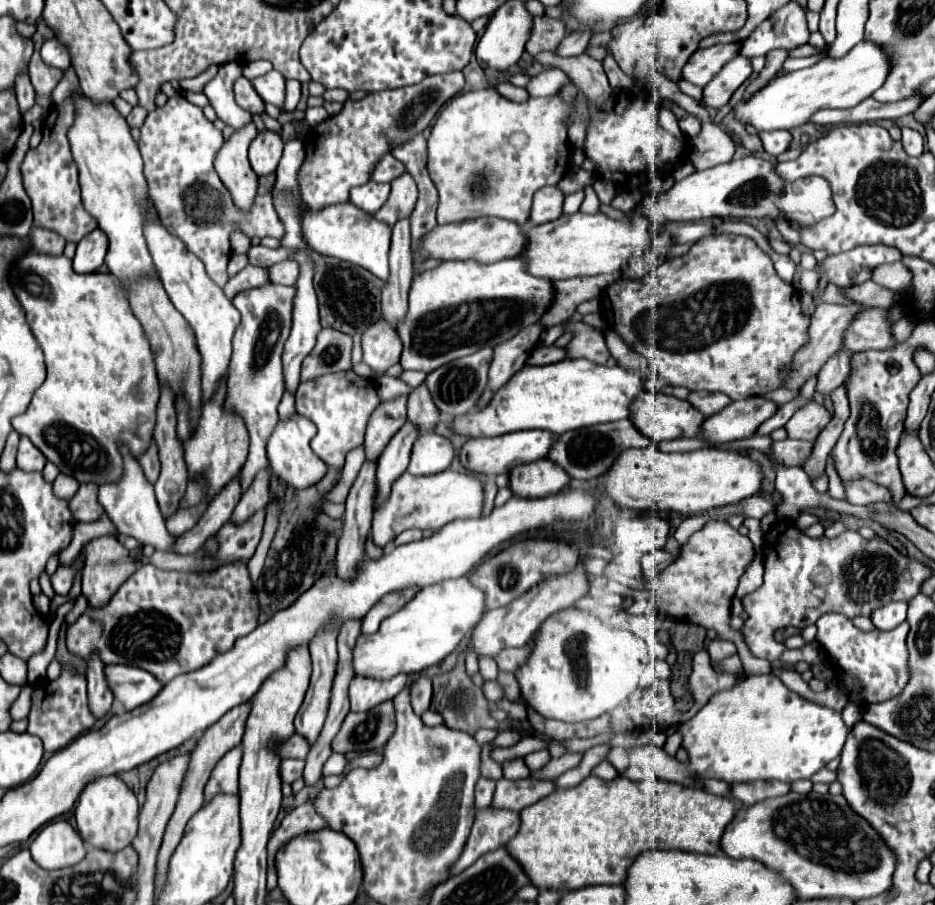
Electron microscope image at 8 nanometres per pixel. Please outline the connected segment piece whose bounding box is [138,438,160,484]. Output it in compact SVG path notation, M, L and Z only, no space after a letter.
M152 438L152 442L150 442L150 446L146 448L146 452L144 452L138 460L140 460L140 466L142 466L142 470L144 470L144 476L154 484L154 482L158 480L158 476L160 476L158 444L156 444L156 440L154 440L154 438Z

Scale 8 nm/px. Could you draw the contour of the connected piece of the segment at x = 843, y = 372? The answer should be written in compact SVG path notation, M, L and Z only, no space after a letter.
M842 348L838 354L834 354L824 368L818 372L818 392L830 394L842 380L850 374L850 362L852 362L852 352L848 348Z

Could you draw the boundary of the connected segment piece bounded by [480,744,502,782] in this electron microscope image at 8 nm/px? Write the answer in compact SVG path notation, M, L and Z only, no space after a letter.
M484 744L484 746L482 746L482 768L480 768L480 770L482 770L482 776L484 776L484 778L498 782L498 780L502 778L502 768L500 768L500 764L496 764L496 762L490 758L490 750L492 750L490 744Z

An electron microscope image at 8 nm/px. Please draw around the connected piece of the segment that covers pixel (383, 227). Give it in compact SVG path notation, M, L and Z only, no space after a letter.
M336 204L334 208L324 208L322 212L310 212L306 208L306 216L302 218L302 228L306 232L306 242L312 250L334 256L352 264L358 264L366 270L370 270L380 280L388 280L390 268L388 268L388 252L390 252L390 232L392 228L386 222L376 220L372 214L362 212L354 204Z

